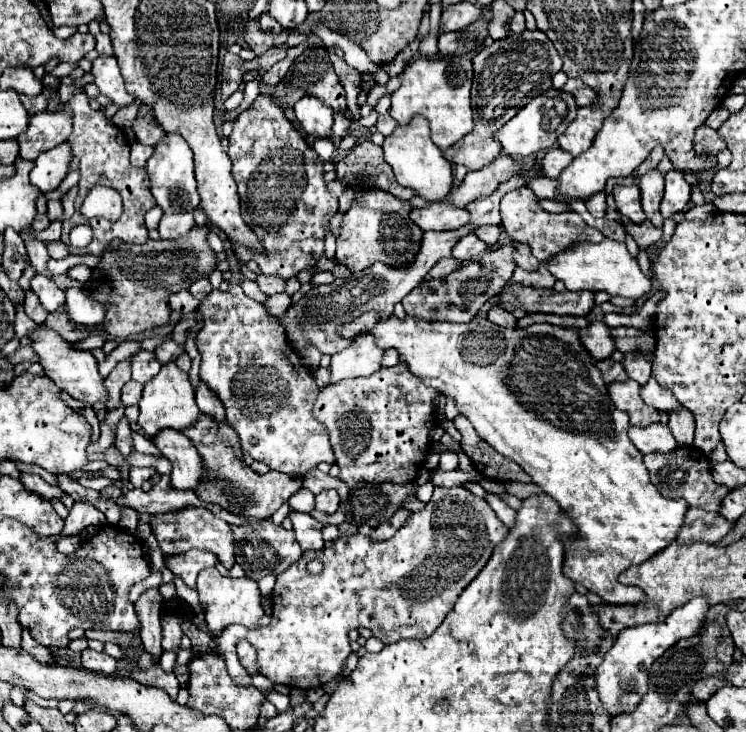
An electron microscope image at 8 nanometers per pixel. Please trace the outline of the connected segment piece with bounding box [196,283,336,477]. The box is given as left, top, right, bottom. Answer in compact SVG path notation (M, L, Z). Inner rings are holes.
M230 283L228 291L214 289L208 293L198 311L204 317L204 327L196 337L196 347L202 355L200 381L204 381L226 407L226 423L238 433L242 453L250 455L254 461L266 463L272 471L302 477L318 463L334 463L334 451L330 445L328 429L324 423L312 417L312 403L320 391L312 371L304 365L302 357L288 345L282 325L276 317L268 315L262 303L252 301L244 295L240 285Z

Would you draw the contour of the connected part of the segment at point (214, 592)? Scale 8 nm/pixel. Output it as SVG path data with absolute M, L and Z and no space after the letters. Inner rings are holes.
M214 567L204 569L198 575L198 597L204 607L204 617L206 617L206 627L208 631L216 637L220 631L224 631L228 625L244 625L248 629L258 629L258 621L264 615L264 609L260 605L260 591L254 579L232 579L232 577L222 577Z

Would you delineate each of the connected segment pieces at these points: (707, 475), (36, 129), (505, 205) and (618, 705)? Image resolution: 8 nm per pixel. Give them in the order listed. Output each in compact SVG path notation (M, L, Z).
M678 447L672 453L644 455L644 465L650 471L650 479L658 487L662 497L684 499L690 507L718 511L722 505L722 499L730 493L730 489L726 489L726 485L714 483L710 459L700 449L694 449L694 447Z
M62 105L62 109L54 113L42 111L30 117L28 131L18 137L20 157L34 161L42 151L54 149L56 145L64 143L70 133L72 133L72 121L70 121L70 109L66 105Z
M522 187L522 189L514 189L510 193L506 193L502 197L500 203L500 213L502 213L502 227L504 231L520 243L530 245L534 257L538 261L548 259L552 253L560 253L564 251L568 245L576 243L576 241L590 241L590 243L600 243L604 239L602 231L590 227L576 211L566 211L566 213L548 213L540 207L538 197L534 195L532 189Z
M694 597L686 605L674 609L666 621L654 623L654 625L638 625L638 627L628 627L624 629L618 637L612 649L608 649L604 661L596 669L598 677L598 693L600 701L606 707L606 713L628 713L634 709L634 705L640 703L642 695L648 691L648 669L650 665L676 641L694 637L698 629L702 627L706 613L710 611L712 605L708 605L706 597Z

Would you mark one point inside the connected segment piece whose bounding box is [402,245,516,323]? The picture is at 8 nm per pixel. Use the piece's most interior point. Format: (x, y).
(457, 298)

